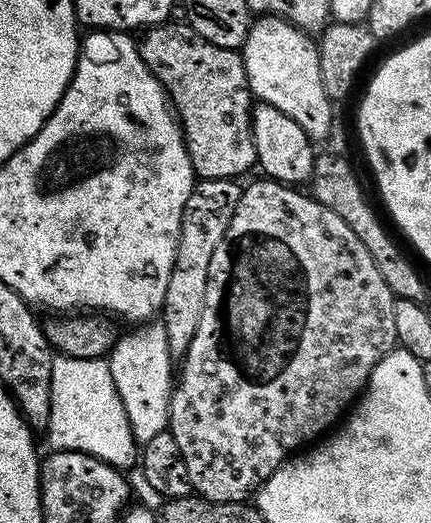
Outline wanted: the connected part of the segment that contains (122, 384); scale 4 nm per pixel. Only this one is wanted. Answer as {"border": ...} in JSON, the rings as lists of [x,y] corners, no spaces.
{"border":[[[151,319],[131,329],[134,329],[131,333],[123,332],[114,342],[114,348],[110,350],[108,360],[112,371],[112,383],[116,383],[120,403],[124,403],[124,411],[128,415],[134,440],[144,443],[152,439],[152,435],[167,432],[170,423],[170,391],[176,381],[176,369],[170,359],[168,335],[164,331],[161,320]]]}

